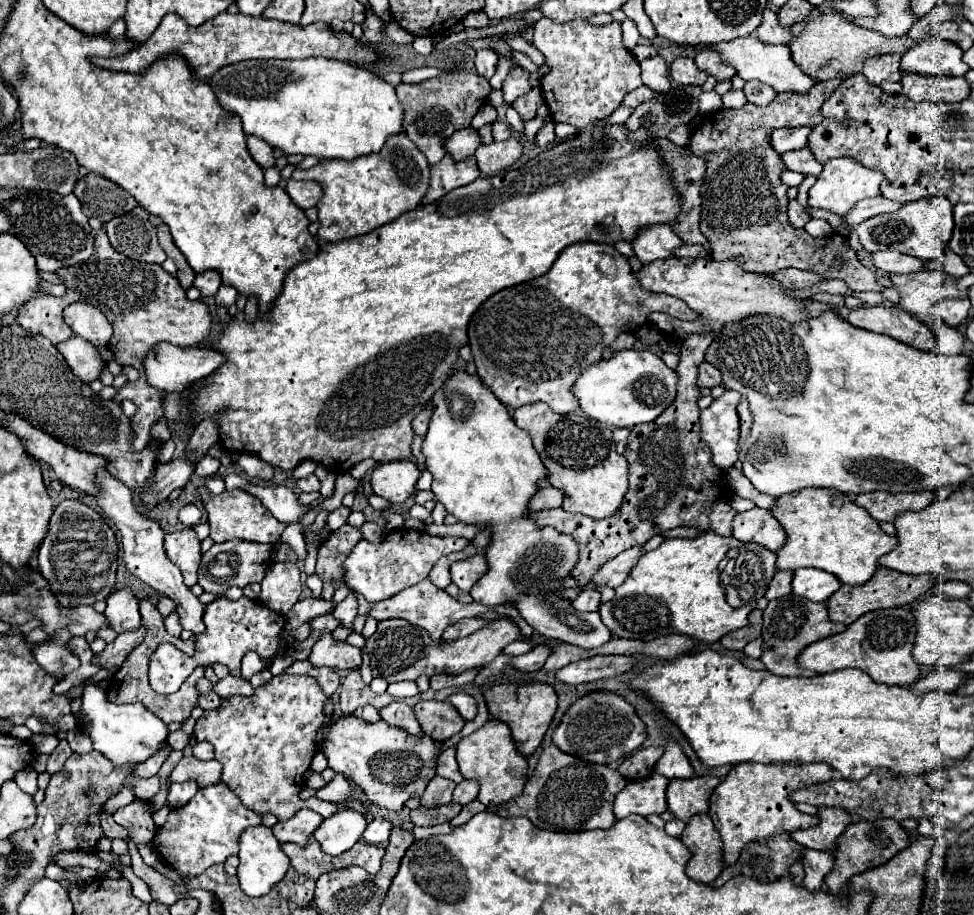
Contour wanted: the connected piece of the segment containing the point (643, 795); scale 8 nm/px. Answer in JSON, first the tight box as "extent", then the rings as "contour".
{"extent":[614,772,668,820],"contour":[[[656,772],[646,780],[628,782],[614,800],[614,816],[622,820],[630,814],[640,814],[644,818],[650,814],[662,814],[666,810],[666,786],[668,778]]]}

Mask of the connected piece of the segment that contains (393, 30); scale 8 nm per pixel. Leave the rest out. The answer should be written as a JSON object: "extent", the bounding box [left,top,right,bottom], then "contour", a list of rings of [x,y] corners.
{"extent":[386,22,414,44],"contour":[[[390,22],[390,24],[386,24],[386,34],[396,42],[396,44],[410,44],[412,40],[414,40],[414,36],[412,34],[408,34],[404,28],[400,28],[396,22]]]}

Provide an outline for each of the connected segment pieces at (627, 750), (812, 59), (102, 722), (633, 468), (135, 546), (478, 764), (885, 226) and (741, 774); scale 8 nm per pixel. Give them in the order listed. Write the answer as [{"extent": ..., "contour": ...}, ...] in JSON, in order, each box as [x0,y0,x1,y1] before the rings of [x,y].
[{"extent":[552,692,646,764],"contour":[[[594,692],[580,698],[564,716],[552,736],[554,744],[566,754],[580,756],[594,764],[612,764],[638,750],[646,740],[646,726],[636,710],[620,696],[610,692]]]},{"extent":[792,12,920,80],"contour":[[[826,12],[822,18],[810,22],[802,36],[798,36],[792,44],[792,58],[800,68],[812,76],[814,80],[832,80],[832,78],[850,78],[862,72],[862,64],[866,58],[872,56],[882,56],[882,54],[906,54],[910,48],[920,44],[920,40],[912,40],[908,34],[898,36],[898,38],[888,38],[880,36],[880,32],[856,26],[848,22],[838,12]]]},{"extent":[74,680,168,764],"contour":[[[94,680],[82,682],[82,708],[74,714],[78,728],[84,728],[86,734],[90,734],[90,740],[94,744],[94,750],[108,756],[114,764],[128,764],[128,762],[144,762],[148,756],[152,756],[162,742],[168,736],[166,724],[154,716],[148,708],[142,704],[114,704],[108,700],[106,690],[100,688]]]},{"extent":[534,336,738,588],"contour":[[[690,336],[680,352],[680,364],[676,368],[680,376],[678,396],[652,424],[636,426],[628,436],[628,448],[624,456],[630,460],[630,490],[624,498],[624,508],[612,520],[596,520],[574,512],[564,512],[562,508],[534,512],[540,526],[554,526],[560,532],[568,532],[582,542],[584,552],[576,572],[577,588],[588,584],[592,576],[620,552],[648,542],[652,536],[662,534],[676,526],[694,526],[700,530],[712,530],[720,536],[732,536],[732,520],[738,514],[730,506],[730,482],[712,462],[712,454],[706,442],[700,440],[700,388],[696,384],[698,366],[704,360],[704,352],[712,342],[708,336]]]},{"extent":[96,472,204,634],"contour":[[[100,472],[100,488],[104,488],[104,492],[100,492],[100,496],[96,500],[98,500],[100,508],[104,510],[106,518],[120,532],[126,568],[134,576],[138,576],[142,582],[146,582],[148,586],[152,586],[156,592],[166,594],[168,598],[172,598],[176,602],[176,610],[180,614],[182,628],[190,630],[192,634],[204,632],[204,622],[202,622],[204,604],[182,582],[180,568],[174,562],[170,562],[170,558],[166,556],[166,550],[164,550],[164,530],[160,528],[160,524],[154,522],[154,520],[150,520],[150,518],[146,518],[142,512],[138,512],[138,508],[132,502],[132,490],[126,488],[120,480],[116,480],[114,476],[110,476],[108,472]]]},{"extent":[456,720,528,810],"contour":[[[488,720],[480,730],[462,738],[456,746],[456,760],[466,780],[480,782],[478,800],[490,810],[522,796],[524,786],[528,782],[528,760],[516,750],[514,738],[510,736],[510,728],[498,720]]]},{"extent":[854,196,952,260],"contour":[[[934,196],[934,198],[922,198],[916,202],[904,204],[896,214],[876,216],[872,220],[866,220],[854,228],[854,232],[860,238],[860,244],[864,250],[878,252],[884,248],[892,248],[898,252],[904,252],[908,256],[918,256],[920,260],[936,260],[942,256],[944,248],[948,246],[952,238],[952,204],[946,196]]]},{"extent":[710,762,832,866],"contour":[[[742,762],[736,764],[728,776],[714,788],[710,798],[710,812],[716,830],[722,840],[722,862],[724,866],[732,866],[742,848],[750,842],[770,840],[780,832],[796,832],[818,824],[818,816],[808,816],[796,810],[796,806],[788,800],[788,794],[794,790],[804,790],[814,784],[830,782],[832,768],[828,764],[800,764],[800,766],[782,766],[782,764],[756,764]]]}]

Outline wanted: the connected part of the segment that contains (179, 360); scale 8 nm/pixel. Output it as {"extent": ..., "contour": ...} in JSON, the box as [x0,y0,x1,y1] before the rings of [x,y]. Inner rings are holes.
{"extent":[144,344,226,390],"contour":[[[160,344],[156,346],[154,352],[148,354],[148,358],[144,360],[144,368],[146,368],[146,376],[148,376],[148,384],[152,384],[154,388],[160,390],[184,390],[186,384],[204,378],[208,374],[212,374],[216,368],[220,368],[220,364],[226,362],[226,356],[218,350],[212,348],[180,348],[180,346],[172,346],[172,344]]]}

